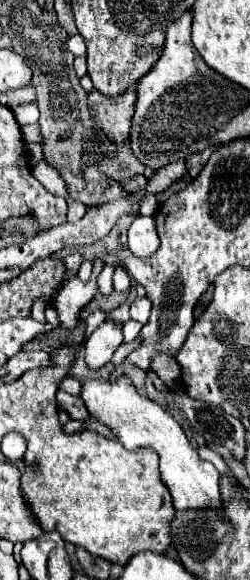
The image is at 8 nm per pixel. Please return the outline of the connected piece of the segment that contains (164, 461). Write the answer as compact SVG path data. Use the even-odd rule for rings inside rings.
M125 374L115 380L85 380L81 384L81 400L89 416L105 424L127 450L149 448L159 456L159 478L169 490L175 510L221 510L219 472L215 466L197 456L179 422L155 400L141 396Z

